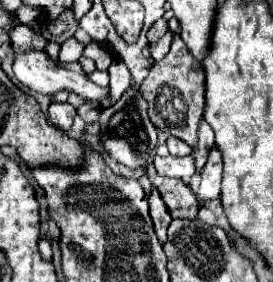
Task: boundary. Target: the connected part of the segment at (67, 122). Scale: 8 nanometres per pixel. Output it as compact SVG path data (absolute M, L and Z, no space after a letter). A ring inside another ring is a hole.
M51 99L51 105L49 105L49 121L53 125L57 125L63 131L69 131L71 123L73 123L73 117L75 117L75 107L71 107L69 103L59 103L59 101Z

